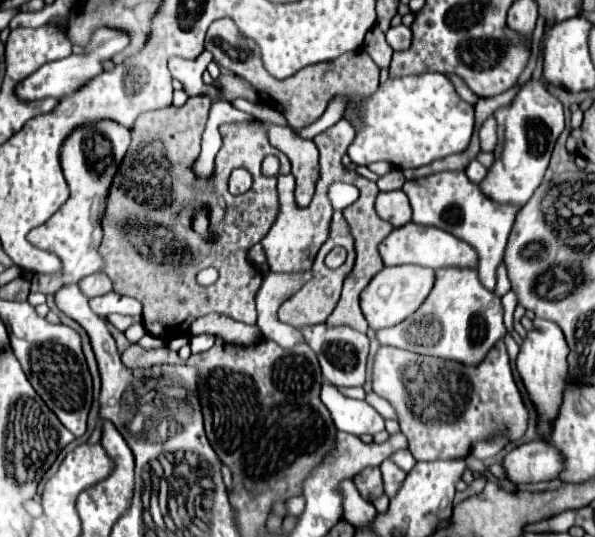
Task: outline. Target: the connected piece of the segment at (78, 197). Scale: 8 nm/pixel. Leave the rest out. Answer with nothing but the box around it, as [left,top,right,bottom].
[28,121,130,295]

